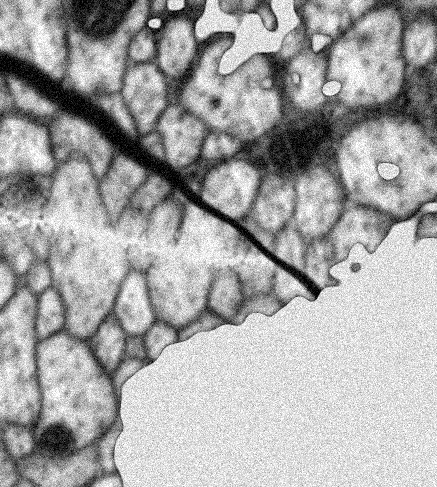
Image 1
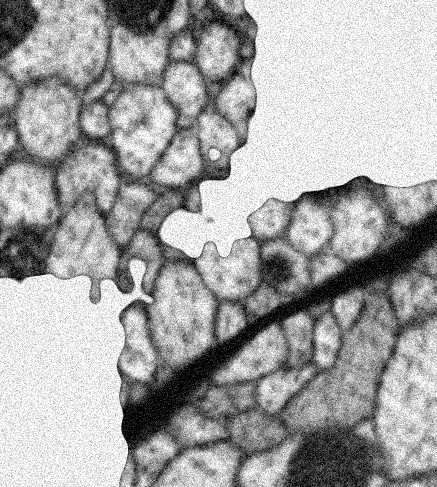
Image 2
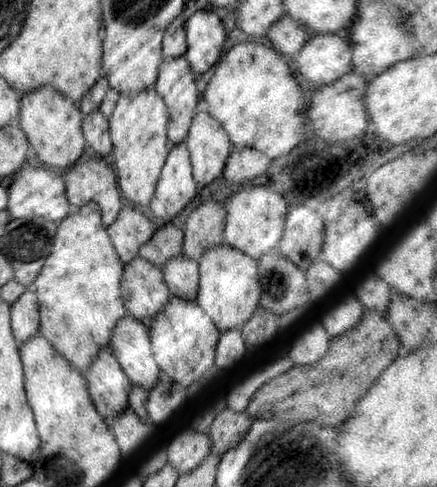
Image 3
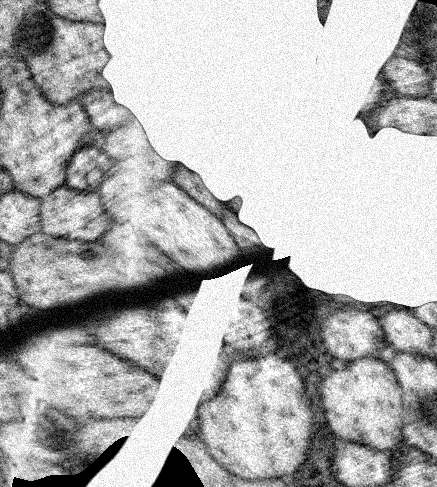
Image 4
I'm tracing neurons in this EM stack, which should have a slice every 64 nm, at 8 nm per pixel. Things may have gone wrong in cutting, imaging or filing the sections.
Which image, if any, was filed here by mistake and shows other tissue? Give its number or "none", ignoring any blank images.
none

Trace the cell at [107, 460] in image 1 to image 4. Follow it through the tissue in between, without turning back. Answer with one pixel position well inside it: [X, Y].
[40, 150]

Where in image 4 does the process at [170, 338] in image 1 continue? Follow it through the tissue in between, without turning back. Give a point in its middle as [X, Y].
[80, 163]

